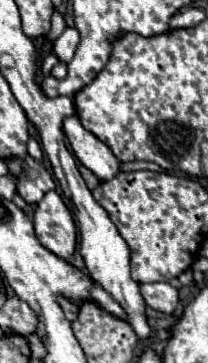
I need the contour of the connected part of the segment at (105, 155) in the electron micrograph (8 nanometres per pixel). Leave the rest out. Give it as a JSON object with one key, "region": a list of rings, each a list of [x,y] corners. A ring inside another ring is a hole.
{"region":[[[76,114],[64,118],[64,134],[70,142],[70,148],[74,152],[74,156],[80,160],[80,164],[84,164],[88,170],[92,170],[92,174],[104,182],[104,180],[112,180],[118,174],[118,160],[112,154],[112,150],[108,150],[108,146],[104,142],[100,142],[92,132],[88,132]]]}

